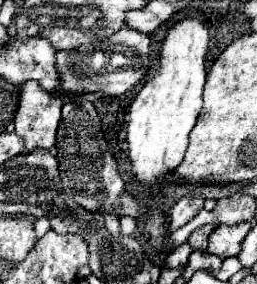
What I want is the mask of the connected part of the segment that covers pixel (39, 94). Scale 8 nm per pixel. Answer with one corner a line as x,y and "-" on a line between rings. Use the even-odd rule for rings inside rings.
22,82
18,84
20,90
20,106
16,108
16,134
24,138
24,148
28,152
36,150
36,148
46,148
52,150
54,148
54,138
56,138
56,128
60,122
60,108
62,108
62,100
54,94
48,94
38,82

